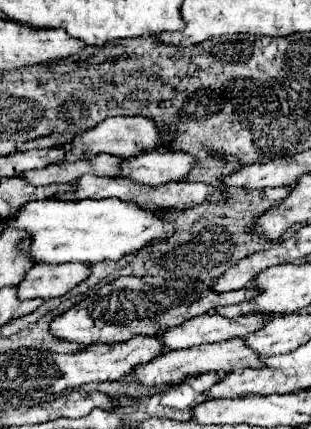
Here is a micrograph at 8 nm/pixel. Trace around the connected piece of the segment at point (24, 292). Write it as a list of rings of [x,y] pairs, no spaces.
[[[36,264],[26,274],[26,280],[18,284],[18,298],[54,298],[64,296],[74,286],[84,282],[90,276],[88,264]]]

